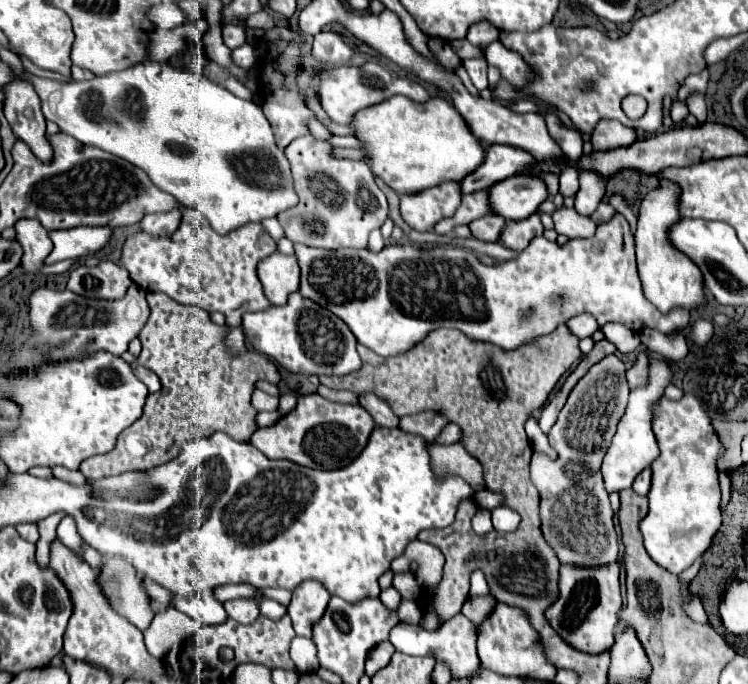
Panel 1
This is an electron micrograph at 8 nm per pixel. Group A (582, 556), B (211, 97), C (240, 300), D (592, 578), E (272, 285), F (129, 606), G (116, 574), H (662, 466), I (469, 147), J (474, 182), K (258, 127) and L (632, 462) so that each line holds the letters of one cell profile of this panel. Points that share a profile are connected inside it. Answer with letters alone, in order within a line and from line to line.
A
B K
C
D
E
F G
H
I
J
L

